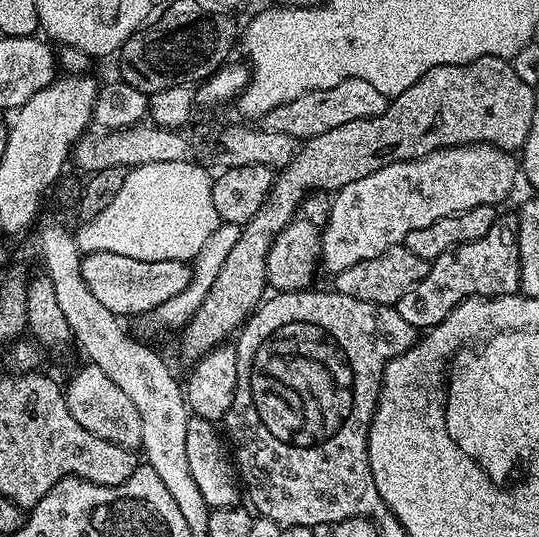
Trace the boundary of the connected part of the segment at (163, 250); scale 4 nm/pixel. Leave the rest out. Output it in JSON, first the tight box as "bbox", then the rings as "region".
{"bbox":[75,159,219,261],"region":[[[192,159],[180,160],[179,162],[151,162],[151,166],[139,166],[138,168],[128,169],[126,181],[123,182],[123,188],[119,190],[119,194],[115,195],[111,204],[95,219],[82,223],[79,227],[81,229],[76,229],[75,239],[78,248],[81,249],[82,253],[110,252],[111,254],[127,254],[127,258],[139,258],[140,260],[188,261],[190,258],[197,256],[199,250],[203,250],[207,238],[211,238],[211,234],[215,234],[219,221],[217,219],[217,211],[215,210],[215,202],[213,201],[213,180],[199,165],[193,163]]]}

